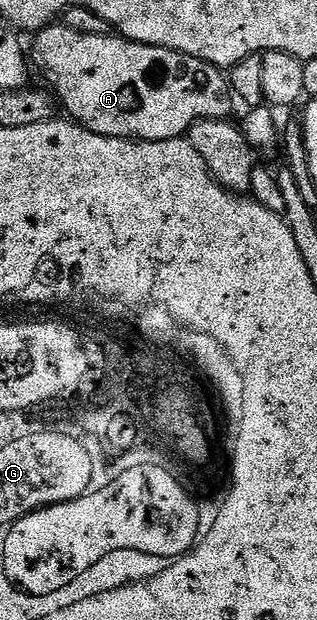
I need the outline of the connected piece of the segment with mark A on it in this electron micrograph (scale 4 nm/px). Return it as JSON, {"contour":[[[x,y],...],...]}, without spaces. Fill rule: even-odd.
{"contour":[[[64,25],[43,27],[32,39],[31,59],[36,70],[38,67],[45,74],[44,82],[59,100],[64,114],[89,131],[120,139],[167,141],[182,138],[189,127],[202,117],[224,119],[230,114],[225,98],[230,98],[231,88],[222,68],[213,67],[182,51],[132,43],[116,33],[89,35]]]}

